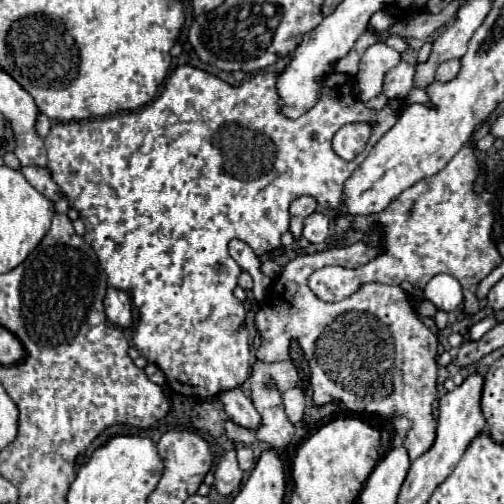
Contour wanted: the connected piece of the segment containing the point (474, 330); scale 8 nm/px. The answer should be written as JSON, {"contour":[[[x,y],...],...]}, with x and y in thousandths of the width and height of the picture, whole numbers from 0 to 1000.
{"contour":[[[962,629],[962,633],[954,633],[950,641],[942,641],[935,653],[931,653],[931,673],[935,677],[950,677],[970,653],[978,653],[986,645],[986,637],[982,637],[982,629]]]}

